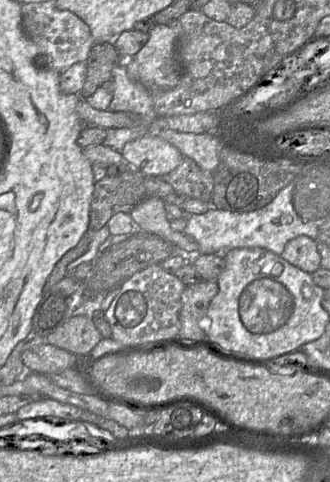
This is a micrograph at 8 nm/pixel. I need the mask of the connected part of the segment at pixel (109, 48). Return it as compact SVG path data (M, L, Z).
M113 41L95 43L86 60L86 81L80 97L86 99L105 82L111 80L112 70L121 63Z

